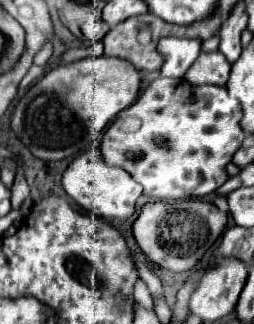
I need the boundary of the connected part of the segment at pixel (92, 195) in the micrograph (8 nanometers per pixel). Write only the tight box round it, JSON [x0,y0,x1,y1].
[62,150,142,220]

